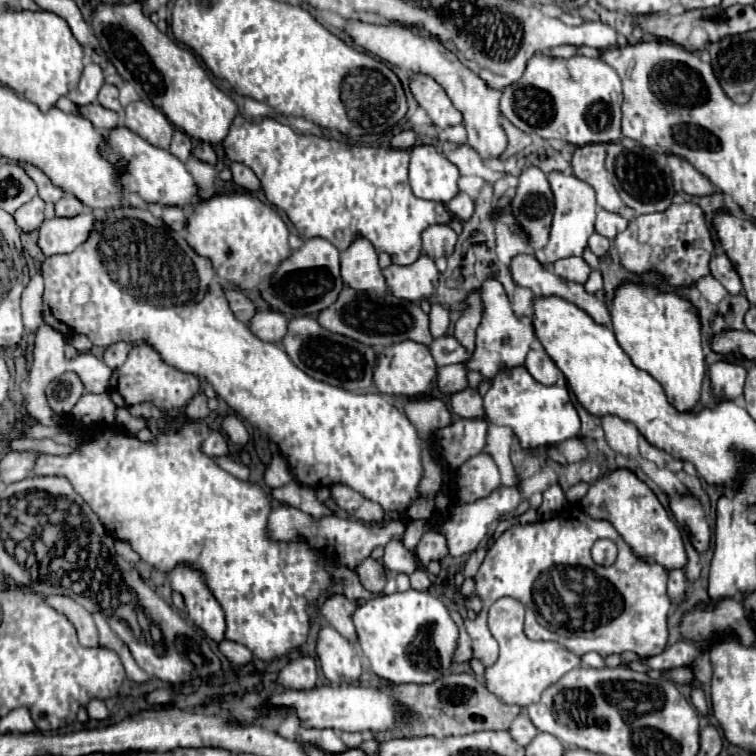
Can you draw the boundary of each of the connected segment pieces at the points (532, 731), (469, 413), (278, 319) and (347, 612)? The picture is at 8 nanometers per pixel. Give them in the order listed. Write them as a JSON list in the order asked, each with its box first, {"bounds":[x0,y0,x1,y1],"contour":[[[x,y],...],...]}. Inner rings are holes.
[{"bounds":[509,713,539,745],"contour":[[[519,713],[513,721],[513,725],[509,727],[509,735],[519,743],[519,745],[527,745],[539,731],[535,729],[535,725],[529,721],[527,713]]]},{"bounds":[451,387,485,419],"contour":[[[471,387],[463,389],[461,393],[451,395],[451,409],[459,417],[467,417],[467,419],[479,419],[485,415],[483,399],[481,399],[479,391],[471,389]]]},{"bounds":[249,309,287,343],"contour":[[[273,309],[257,311],[251,321],[249,329],[253,335],[257,335],[261,341],[267,343],[279,343],[287,331],[287,317],[283,313],[277,313]]]},{"bounds":[321,593,355,641],"contour":[[[331,593],[321,603],[321,615],[327,619],[331,627],[335,627],[349,641],[355,641],[355,627],[351,621],[353,611],[355,611],[355,601],[347,599],[341,593]]]}]

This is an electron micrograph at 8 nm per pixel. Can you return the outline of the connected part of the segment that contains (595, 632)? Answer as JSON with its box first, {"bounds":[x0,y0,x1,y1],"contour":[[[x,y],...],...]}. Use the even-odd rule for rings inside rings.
{"bounds":[465,507,671,665],"contour":[[[569,507],[561,515],[547,521],[513,525],[511,529],[507,529],[495,541],[485,561],[481,563],[475,575],[475,589],[477,597],[483,603],[483,609],[475,621],[465,623],[465,629],[473,639],[473,657],[477,657],[483,665],[495,663],[499,655],[499,645],[487,627],[487,611],[497,599],[507,595],[521,595],[519,599],[523,601],[527,611],[525,635],[529,639],[557,641],[567,649],[575,651],[577,655],[597,651],[605,657],[611,653],[635,651],[641,657],[651,657],[667,647],[667,611],[671,607],[671,599],[667,597],[667,571],[657,563],[647,563],[639,557],[633,557],[629,545],[623,541],[623,537],[615,531],[615,527],[609,521],[591,519],[577,507]],[[603,537],[613,539],[619,547],[619,557],[611,567],[601,567],[591,559],[593,543]],[[561,595],[573,595],[573,605],[563,601]]]}

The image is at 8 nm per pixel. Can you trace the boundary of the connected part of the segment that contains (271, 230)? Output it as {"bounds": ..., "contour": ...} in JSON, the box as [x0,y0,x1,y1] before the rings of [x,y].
{"bounds":[185,193,291,289],"contour":[[[221,193],[211,199],[199,199],[191,205],[185,239],[197,255],[213,263],[219,277],[235,283],[239,289],[253,289],[259,281],[269,279],[277,265],[291,253],[283,219],[275,209],[249,193]]]}

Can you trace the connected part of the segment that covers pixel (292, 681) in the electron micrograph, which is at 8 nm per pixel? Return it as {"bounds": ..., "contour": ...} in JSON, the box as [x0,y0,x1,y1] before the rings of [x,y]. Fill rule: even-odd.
{"bounds":[279,655,317,689],"contour":[[[301,655],[301,657],[293,659],[279,673],[279,683],[283,687],[311,689],[311,687],[315,687],[315,681],[317,681],[317,665],[311,655]]]}

